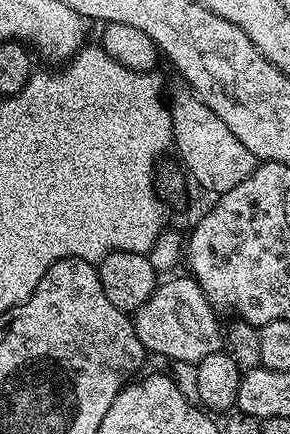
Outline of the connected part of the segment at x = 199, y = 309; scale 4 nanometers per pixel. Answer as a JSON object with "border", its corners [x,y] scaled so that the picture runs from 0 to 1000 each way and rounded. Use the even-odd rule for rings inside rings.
{"border":[[[579,638],[579,643],[541,659],[534,675],[521,680],[497,700],[462,719],[462,742],[469,765],[476,767],[476,786],[490,786],[500,811],[555,818],[559,825],[579,827],[593,836],[690,836],[697,823],[724,823],[724,813],[752,813],[766,806],[779,790],[779,772],[766,760],[766,744],[752,733],[752,719],[741,707],[724,703],[724,694],[697,666],[659,638],[638,643],[593,643],[607,638]]]}

